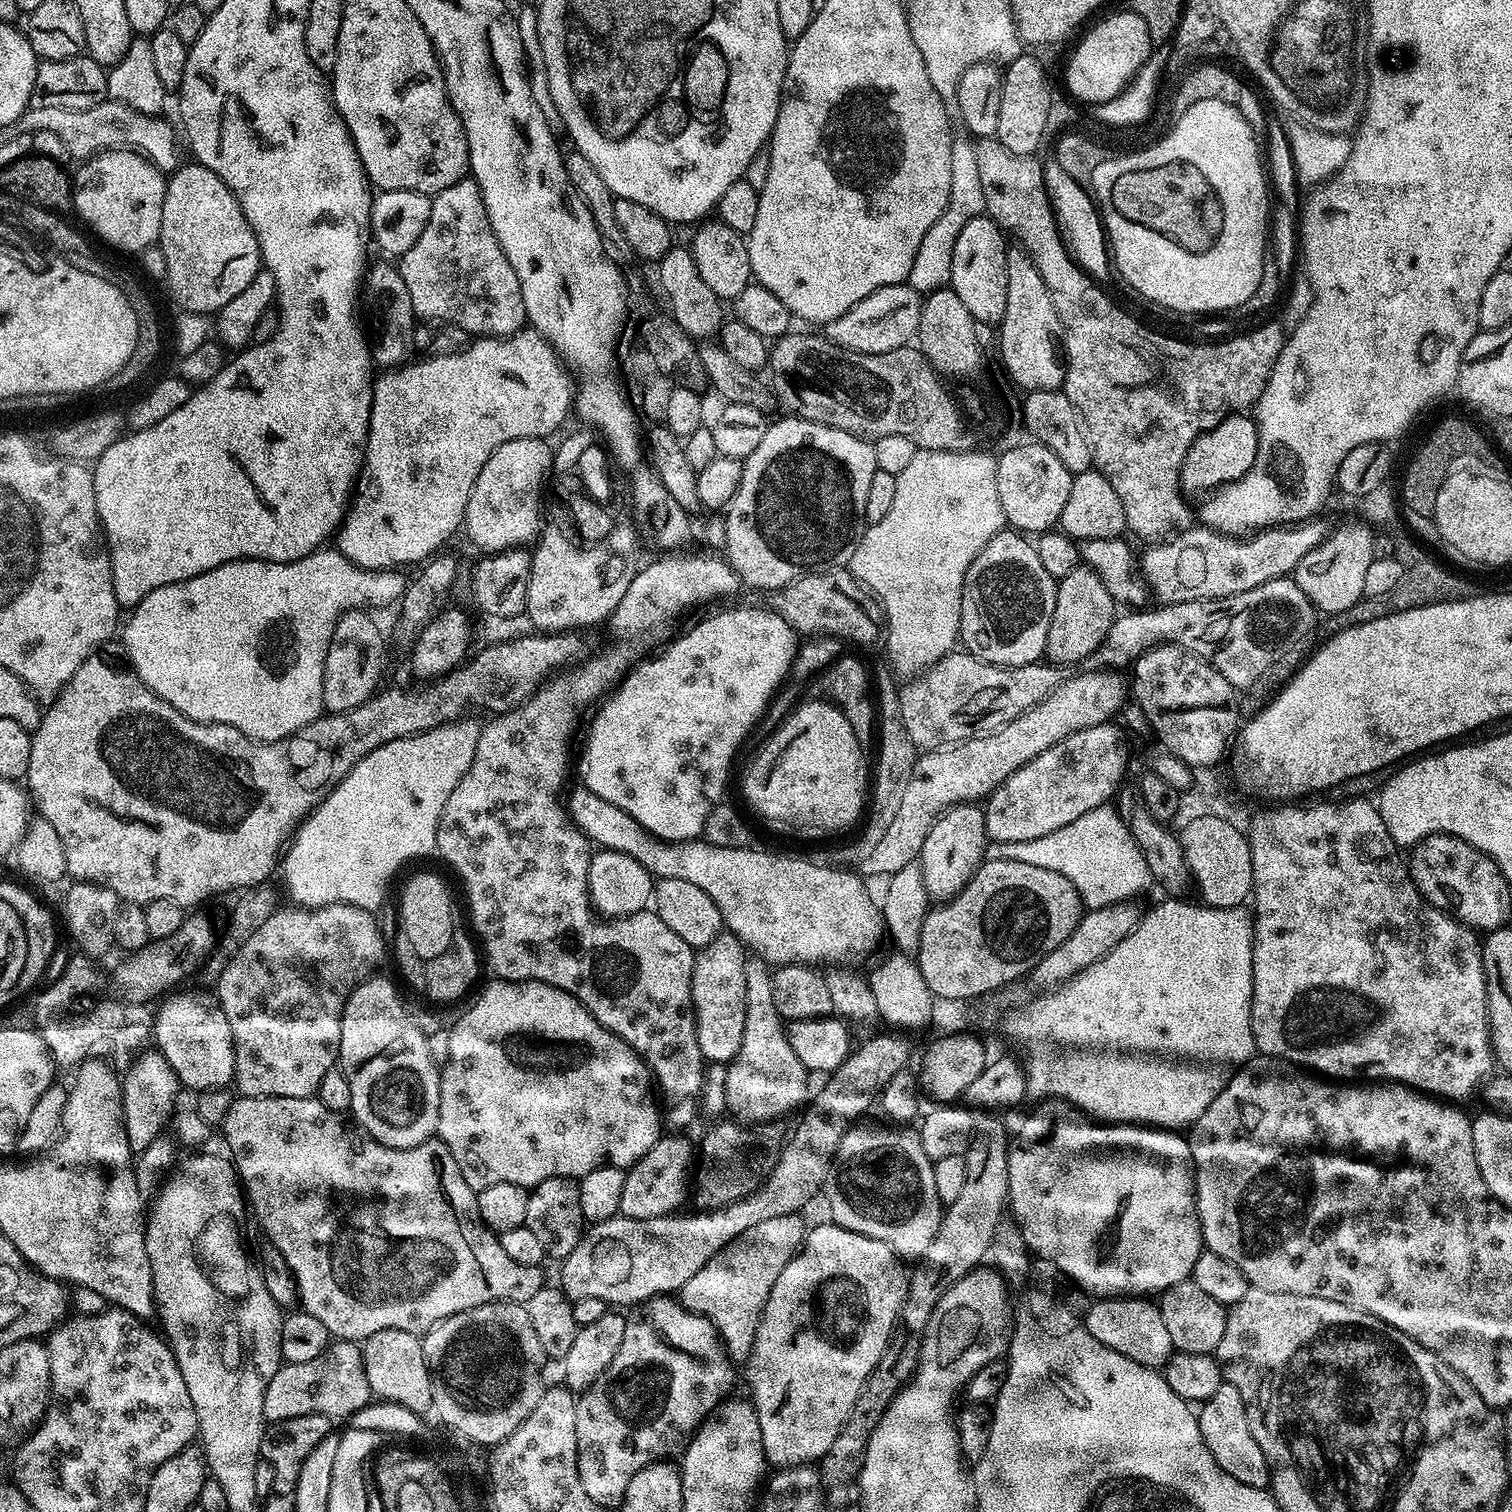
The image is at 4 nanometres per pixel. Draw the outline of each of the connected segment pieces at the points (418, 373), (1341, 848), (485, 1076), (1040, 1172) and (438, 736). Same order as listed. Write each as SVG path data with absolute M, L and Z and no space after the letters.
M528 326L507 338L476 338L464 344L459 350L441 351L432 354L429 360L416 360L384 370L375 377L372 385L372 413L368 423L368 438L364 442L364 458L360 475L354 481L354 495L344 513L338 529L340 544L338 551L352 564L367 570L404 570L407 564L419 566L433 554L439 553L444 544L464 523L466 502L470 502L470 490L482 474L482 466L490 462L490 454L502 446L502 442L514 442L514 438L548 438L551 432L563 422L574 408L572 376L567 372L565 361L559 352L549 344L546 337L535 328Z
M1348 798L1348 799L1345 799L1345 800L1344 800L1344 801L1343 801L1343 802L1344 802L1344 803L1345 803L1345 804L1316 804L1316 805L1314 805L1314 806L1313 806L1313 808L1292 808L1292 807L1296 807L1296 806L1276 806L1276 807L1273 807L1273 808L1276 808L1276 809L1274 809L1274 810L1273 810L1273 812L1264 812L1264 813L1262 813L1262 814L1261 814L1261 816L1258 816L1258 814L1256 814L1256 815L1253 815L1253 816L1252 816L1252 817L1251 817L1251 829L1250 829L1250 831L1249 831L1249 832L1248 832L1248 833L1247 833L1247 837L1248 837L1248 845L1249 845L1249 846L1250 846L1250 854L1251 854L1251 855L1252 855L1252 894L1251 894L1251 899L1252 899L1252 900L1253 900L1253 901L1255 901L1255 900L1256 900L1256 908L1255 908L1255 907L1254 907L1254 939L1253 939L1253 942L1252 942L1252 1037L1253 1037L1253 1038L1254 1038L1254 1042L1255 1042L1255 1043L1256 1043L1256 1052L1257 1052L1257 1053L1259 1053L1259 1055L1261 1055L1261 1056L1270 1056L1270 1057L1272 1057L1272 1059L1273 1059L1273 1060L1282 1060L1282 1061L1284 1061L1284 1063L1286 1063L1286 1064L1291 1064L1291 1065L1293 1065L1293 1066L1295 1066L1295 1067L1297 1067L1297 1068L1299 1068L1299 1069L1301 1069L1301 1070L1311 1070L1311 1071L1312 1071L1312 1072L1313 1072L1313 1073L1316 1073L1316 1074L1319 1074L1319 1075L1320 1075L1320 1076L1321 1076L1321 1077L1324 1077L1324 1078L1331 1078L1331 1079L1332 1079L1332 1080L1333 1080L1333 1081L1336 1081L1336 1082L1391 1082L1391 1083L1394 1083L1394 1084L1403 1084L1403 1085L1405 1085L1405 1086L1407 1086L1407 1087L1410 1087L1410 1088L1415 1088L1415 1089L1416 1089L1416 1091L1417 1091L1417 1092L1422 1092L1422 1093L1425 1093L1425 1094L1427 1094L1427 1095L1429 1095L1429 1096L1431 1096L1431 1097L1433 1097L1433 1098L1439 1098L1439 1099L1441 1099L1441 1100L1443 1100L1443 1101L1445 1101L1445 1102L1460 1102L1460 1101L1456 1101L1456 1100L1464 1100L1464 1099L1466 1099L1466 1098L1467 1098L1467 1096L1472 1096L1472 1095L1474 1095L1474 1094L1475 1094L1475 1092L1476 1092L1476 1087L1478 1087L1478 1086L1479 1086L1479 1084L1480 1084L1480 1083L1481 1083L1481 1085L1483 1085L1483 1084L1484 1084L1484 1083L1485 1083L1485 1081L1487 1081L1487 1080L1488 1080L1488 1079L1489 1079L1489 1077L1491 1077L1491 1076L1492 1076L1492 1075L1493 1075L1493 1072L1494 1072L1494 1070L1492 1070L1492 1064L1493 1064L1493 1068L1494 1068L1494 1045L1493 1045L1493 1042L1492 1042L1492 1027L1491 1027L1491 1026L1490 1026L1490 1022L1489 1022L1489 1021L1488 1021L1488 983L1487 983L1487 982L1486 982L1486 974L1485 974L1485 973L1484 973L1484 959L1483 959L1483 958L1482 958L1482 950L1481 950L1481 949L1480 949L1480 945L1481 945L1481 943L1482 943L1482 940L1481 940L1481 937L1480 937L1480 936L1479 936L1479 935L1477 935L1477 933L1476 933L1476 932L1475 932L1475 931L1473 931L1473 929L1471 929L1471 928L1469 928L1469 927L1468 927L1468 925L1466 925L1466 924L1461 924L1461 923L1460 923L1460 921L1459 921L1459 920L1457 920L1457 919L1456 919L1456 917L1455 917L1455 916L1453 916L1453 915L1452 915L1452 913L1451 913L1451 912L1449 912L1449 911L1447 911L1447 910L1445 910L1445 909L1442 909L1442 908L1436 908L1436 907L1434 907L1434 905L1432 905L1432 904L1430 904L1430 903L1428 903L1428 901L1427 901L1427 900L1425 900L1425 898L1424 898L1424 896L1423 896L1423 895L1422 895L1422 894L1421 894L1421 892L1420 892L1420 891L1419 891L1419 890L1417 890L1417 889L1416 889L1416 884L1415 884L1415 882L1414 882L1414 881L1412 881L1412 877L1411 877L1411 875L1410 875L1410 873L1409 873L1409 870L1408 870L1408 865L1407 865L1407 863L1406 863L1406 860L1405 860L1405 857L1404 857L1404 856L1403 856L1403 855L1402 855L1402 856L1401 856L1401 857L1400 857L1400 852L1401 852L1401 849L1400 849L1400 848L1399 848L1399 847L1398 847L1398 846L1397 846L1397 845L1396 845L1396 843L1395 843L1395 842L1394 842L1394 838L1393 838L1393 837L1392 837L1392 835L1391 835L1391 834L1390 834L1390 830L1386 830L1386 822L1382 822L1382 814L1381 814L1381 813L1380 813L1380 810L1379 810L1379 807L1377 807L1377 805L1376 805L1376 804L1375 804L1375 803L1373 803L1373 801L1372 801L1372 804L1371 804L1371 802L1370 802L1370 801L1371 801L1371 799L1368 799L1368 798Z
M493 979L493 984L488 984L484 988L484 993L461 1014L456 1020L456 1025L452 1028L452 1033L448 1036L448 1061L443 1061L442 1071L440 1073L440 1101L438 1102L438 1126L436 1131L438 1138L450 1150L450 1154L454 1154L454 1162L458 1162L458 1170L462 1170L462 1178L466 1178L466 1182L473 1190L479 1190L486 1186L494 1186L494 1182L514 1182L518 1186L526 1189L533 1189L537 1184L541 1184L546 1178L554 1178L555 1176L566 1176L569 1178L579 1178L590 1174L590 1170L598 1170L606 1166L614 1166L615 1168L629 1169L633 1164L637 1164L642 1158L642 1154L646 1154L646 1150L650 1150L650 1146L654 1146L654 1142L659 1140L662 1135L662 1116L658 1111L658 1104L652 1101L652 1092L654 1096L654 1084L650 1079L647 1064L644 1059L638 1055L625 1040L620 1040L610 1030L603 1028L589 1012L584 1009L582 1002L578 1002L578 998L574 998L570 994L566 994L562 990L558 990L554 986L550 986L546 982L538 982L537 980L501 980Z
M1044 1098L1037 1104L1040 1105L1021 1122L1020 1129L1017 1132L1015 1129L1008 1146L1008 1208L1029 1253L1033 1257L1054 1262L1062 1274L1092 1298L1148 1298L1189 1279L1194 1270L1194 1262L1198 1262L1205 1246L1196 1209L1196 1173L1187 1139L1176 1130L1097 1122L1085 1116L1073 1104L1057 1098Z
M464 723L443 724L428 732L420 732L417 736L398 738L378 746L378 750L363 756L324 799L299 821L282 856L284 888L296 903L293 905L311 910L331 904L349 904L355 908L376 910L388 892L392 875L407 860L436 852L436 831L442 818L442 806L446 806L446 798L450 798L454 786L458 786L458 782L470 770L480 737L477 725Z

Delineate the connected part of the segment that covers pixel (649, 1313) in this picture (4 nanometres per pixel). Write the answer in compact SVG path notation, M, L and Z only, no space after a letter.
M655 1296L653 1300L644 1301L637 1312L640 1313L628 1320L614 1362L606 1366L604 1373L576 1402L580 1481L586 1494L590 1494L598 1506L606 1506L609 1510L619 1509L626 1486L630 1486L630 1478L634 1478L638 1470L683 1453L697 1428L729 1395L728 1387L732 1384L730 1361L716 1335L716 1328L704 1316L685 1311L682 1304L668 1296Z

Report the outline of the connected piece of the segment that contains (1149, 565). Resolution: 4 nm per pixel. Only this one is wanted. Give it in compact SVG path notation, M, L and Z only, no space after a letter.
M1320 519L1266 528L1243 538L1207 526L1193 526L1167 542L1145 547L1148 549L1144 556L1142 552L1142 568L1151 587L1155 591L1157 588L1161 601L1167 604L1221 600L1242 594L1242 590L1254 590L1254 586L1262 586L1262 582L1295 573L1298 562L1319 547L1330 533L1330 526Z

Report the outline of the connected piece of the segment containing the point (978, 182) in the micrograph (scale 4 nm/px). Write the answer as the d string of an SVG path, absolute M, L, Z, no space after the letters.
M953 139L950 150L950 198L942 218L926 230L922 242L918 245L918 254L914 254L914 266L910 266L907 284L921 294L936 292L939 288L947 288L952 283L954 270L954 242L958 242L958 234L962 234L962 226L973 220L975 216L985 215L986 194L982 194L982 174L978 174L978 154L976 144L971 139Z

